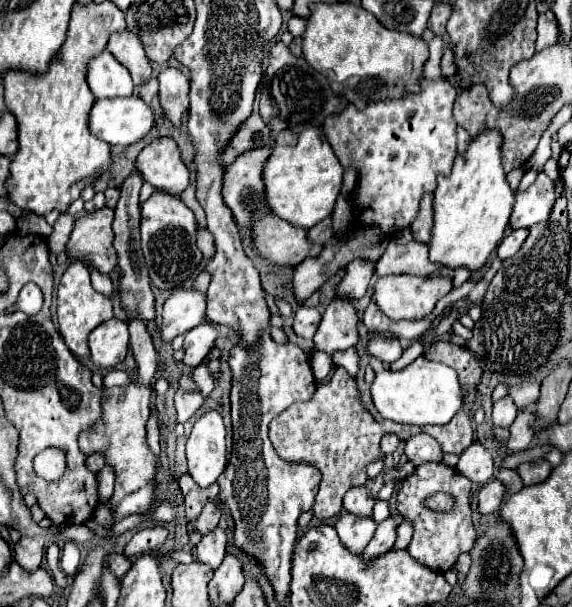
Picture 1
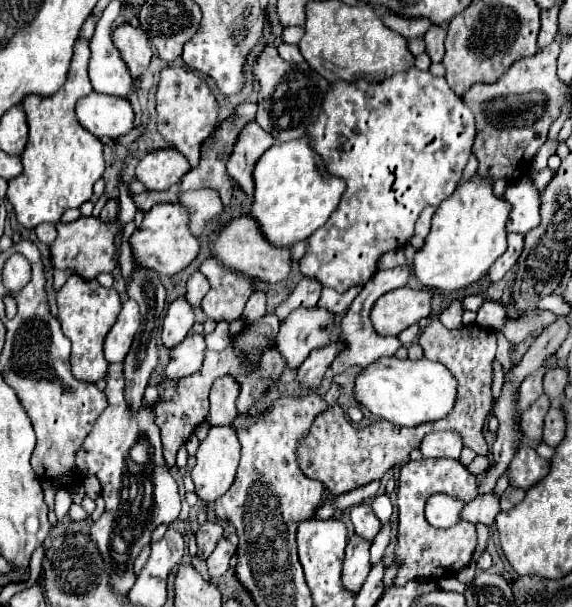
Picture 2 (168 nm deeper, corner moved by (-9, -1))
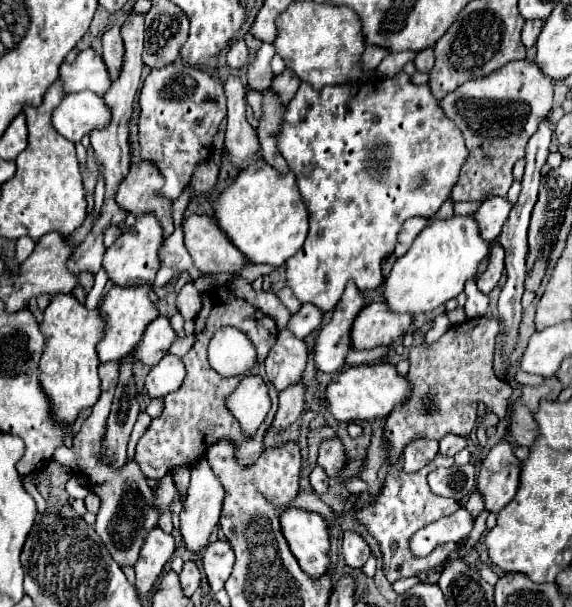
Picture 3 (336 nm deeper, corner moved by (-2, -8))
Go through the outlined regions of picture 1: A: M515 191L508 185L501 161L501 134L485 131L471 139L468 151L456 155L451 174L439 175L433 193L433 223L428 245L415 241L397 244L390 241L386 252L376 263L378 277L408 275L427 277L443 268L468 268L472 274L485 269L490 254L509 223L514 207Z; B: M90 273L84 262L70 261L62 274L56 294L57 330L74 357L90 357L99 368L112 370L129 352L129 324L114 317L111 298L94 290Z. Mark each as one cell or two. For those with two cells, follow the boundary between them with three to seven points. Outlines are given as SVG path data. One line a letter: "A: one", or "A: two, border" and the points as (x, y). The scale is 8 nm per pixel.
A: two, border (427, 245), (428, 260), (443, 267)
B: two, border (113, 317), (102, 321), (88, 335), (90, 356)

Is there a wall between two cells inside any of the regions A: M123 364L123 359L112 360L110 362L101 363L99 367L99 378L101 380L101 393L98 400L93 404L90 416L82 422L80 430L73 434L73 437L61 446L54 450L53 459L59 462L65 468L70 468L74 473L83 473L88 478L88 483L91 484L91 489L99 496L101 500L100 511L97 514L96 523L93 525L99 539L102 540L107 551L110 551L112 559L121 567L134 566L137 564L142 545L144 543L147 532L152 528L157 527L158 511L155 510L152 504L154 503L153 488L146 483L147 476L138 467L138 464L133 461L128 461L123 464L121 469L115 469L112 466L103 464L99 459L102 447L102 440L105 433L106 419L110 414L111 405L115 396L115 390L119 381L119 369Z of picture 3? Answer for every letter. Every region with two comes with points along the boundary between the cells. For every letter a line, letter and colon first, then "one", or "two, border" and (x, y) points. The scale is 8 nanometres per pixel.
A: one

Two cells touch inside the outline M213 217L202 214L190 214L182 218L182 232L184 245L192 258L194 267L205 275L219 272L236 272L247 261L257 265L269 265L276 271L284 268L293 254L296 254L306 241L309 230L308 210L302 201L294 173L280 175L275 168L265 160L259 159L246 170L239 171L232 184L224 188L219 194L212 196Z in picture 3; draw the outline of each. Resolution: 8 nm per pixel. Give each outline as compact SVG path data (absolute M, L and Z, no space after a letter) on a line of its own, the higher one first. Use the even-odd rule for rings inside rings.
M259 159L255 164L251 164L246 170L239 171L232 184L224 188L219 194L212 196L213 219L218 227L230 240L239 252L244 255L247 261L257 265L269 265L276 271L284 268L293 254L296 254L306 241L309 230L308 210L302 201L294 173L280 175L275 168L265 160Z
M192 213L182 218L181 224L184 245L194 267L205 275L236 272L247 262L213 217Z

